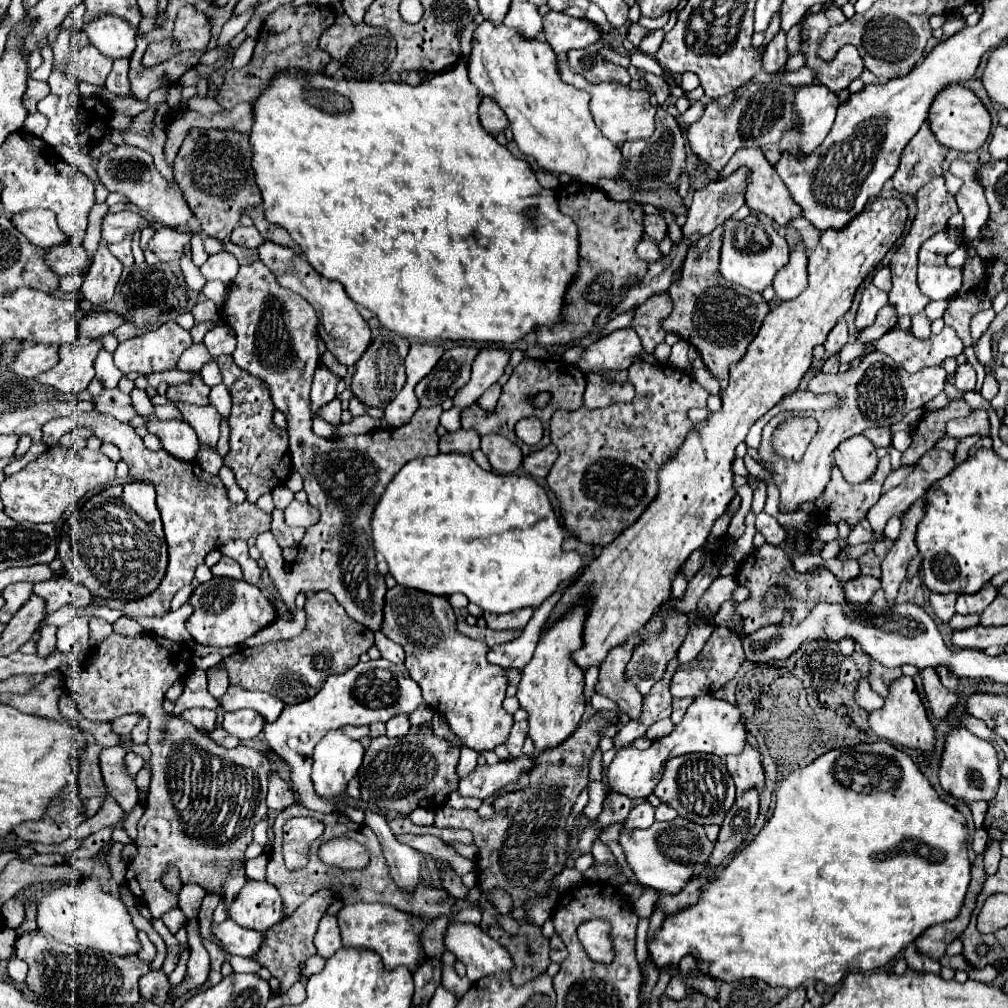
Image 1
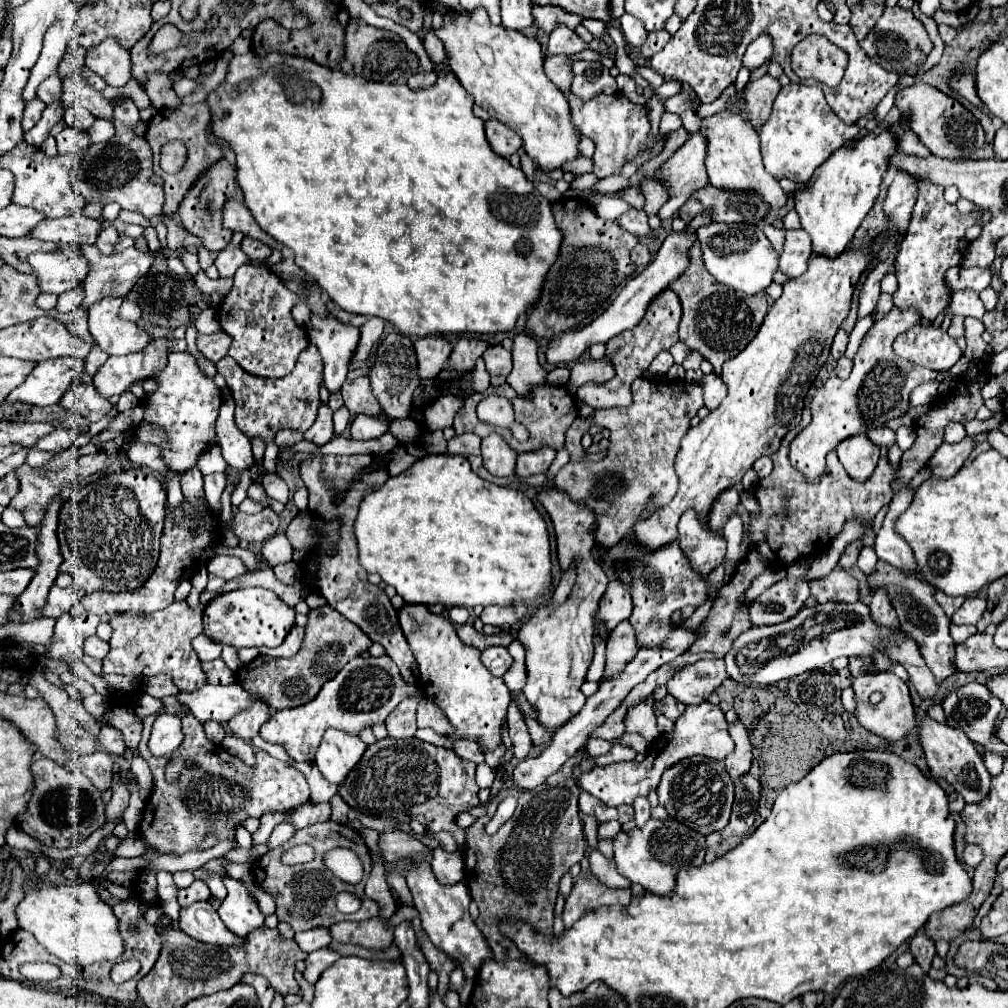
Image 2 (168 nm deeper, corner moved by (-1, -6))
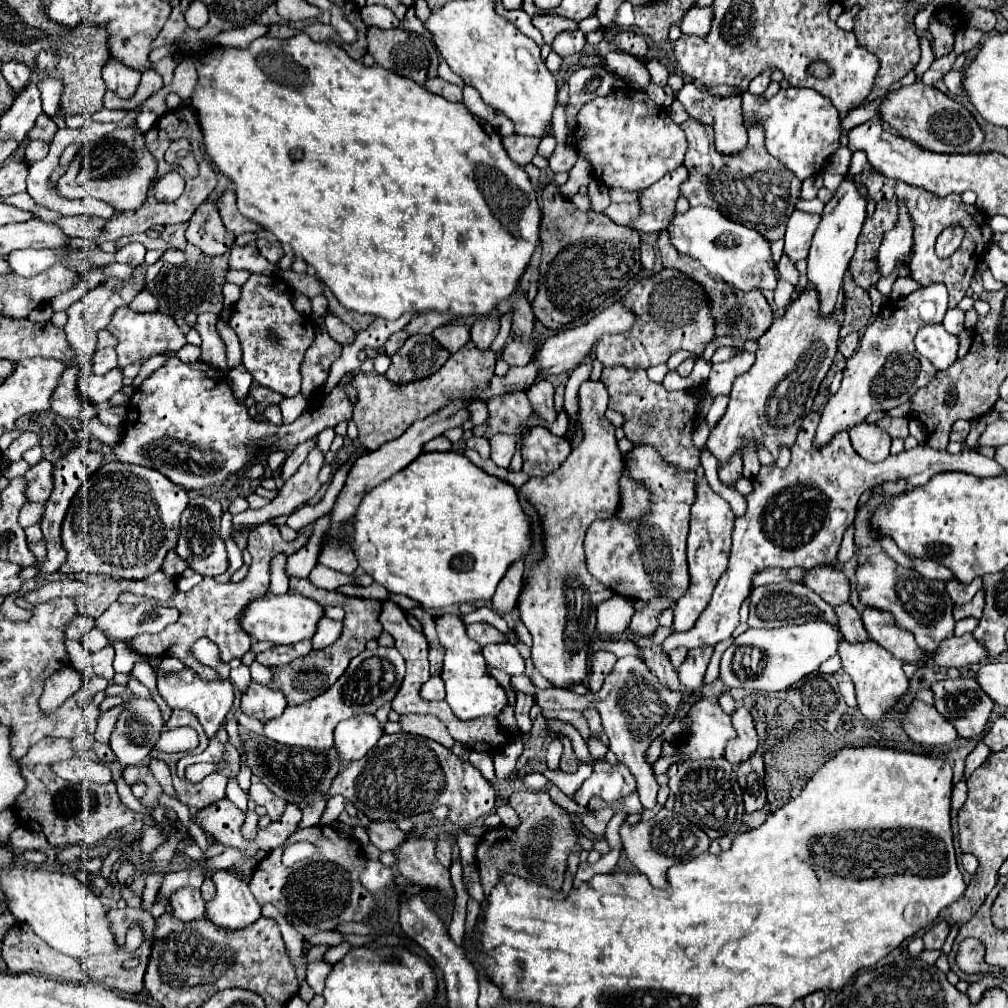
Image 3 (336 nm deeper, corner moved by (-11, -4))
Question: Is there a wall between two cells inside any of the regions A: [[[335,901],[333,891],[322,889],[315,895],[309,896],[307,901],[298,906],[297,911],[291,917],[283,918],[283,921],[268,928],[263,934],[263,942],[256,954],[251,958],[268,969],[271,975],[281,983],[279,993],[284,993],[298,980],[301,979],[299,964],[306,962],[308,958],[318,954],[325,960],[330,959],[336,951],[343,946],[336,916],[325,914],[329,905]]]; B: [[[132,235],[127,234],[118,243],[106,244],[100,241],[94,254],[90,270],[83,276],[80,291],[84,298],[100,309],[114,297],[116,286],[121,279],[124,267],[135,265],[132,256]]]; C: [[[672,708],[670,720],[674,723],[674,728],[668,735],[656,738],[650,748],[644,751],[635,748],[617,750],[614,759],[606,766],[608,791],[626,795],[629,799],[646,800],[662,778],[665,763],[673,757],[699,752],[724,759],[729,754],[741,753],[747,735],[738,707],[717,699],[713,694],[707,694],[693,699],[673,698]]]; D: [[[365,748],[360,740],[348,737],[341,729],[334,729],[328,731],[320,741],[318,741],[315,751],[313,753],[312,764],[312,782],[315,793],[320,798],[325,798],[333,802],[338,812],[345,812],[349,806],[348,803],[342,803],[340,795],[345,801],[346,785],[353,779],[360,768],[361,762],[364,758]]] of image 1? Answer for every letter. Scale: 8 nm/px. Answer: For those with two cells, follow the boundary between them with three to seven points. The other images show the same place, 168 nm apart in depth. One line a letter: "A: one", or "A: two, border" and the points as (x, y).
A: two, border (324, 913), (319, 918), (312, 939), (317, 953)
B: two, border (108, 244), (107, 249), (124, 266)
C: two, border (692, 699), (685, 709), (683, 716), (674, 724)
D: one

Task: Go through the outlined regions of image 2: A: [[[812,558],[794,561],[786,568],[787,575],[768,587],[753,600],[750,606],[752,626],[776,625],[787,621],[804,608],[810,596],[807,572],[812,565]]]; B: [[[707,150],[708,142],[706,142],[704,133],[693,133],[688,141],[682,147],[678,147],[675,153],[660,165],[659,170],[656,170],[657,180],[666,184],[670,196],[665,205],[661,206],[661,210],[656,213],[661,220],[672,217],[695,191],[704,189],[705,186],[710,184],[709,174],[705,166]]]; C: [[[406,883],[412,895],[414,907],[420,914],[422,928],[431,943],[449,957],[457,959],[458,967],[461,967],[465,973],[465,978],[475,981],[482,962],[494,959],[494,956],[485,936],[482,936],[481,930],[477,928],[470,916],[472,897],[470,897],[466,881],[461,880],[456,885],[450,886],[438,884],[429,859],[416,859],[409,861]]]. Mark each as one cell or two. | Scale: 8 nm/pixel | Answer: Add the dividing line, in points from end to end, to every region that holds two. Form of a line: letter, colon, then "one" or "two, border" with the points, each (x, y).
A: one
B: one
C: one

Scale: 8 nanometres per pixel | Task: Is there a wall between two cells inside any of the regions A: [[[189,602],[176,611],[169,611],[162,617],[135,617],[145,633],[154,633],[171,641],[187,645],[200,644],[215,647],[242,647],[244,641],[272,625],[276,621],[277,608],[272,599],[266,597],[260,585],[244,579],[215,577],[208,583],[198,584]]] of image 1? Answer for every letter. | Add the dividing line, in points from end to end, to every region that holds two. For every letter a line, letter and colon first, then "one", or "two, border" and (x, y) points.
A: two, border (189, 602), (192, 606), (192, 612), (185, 623), (185, 628), (194, 642)

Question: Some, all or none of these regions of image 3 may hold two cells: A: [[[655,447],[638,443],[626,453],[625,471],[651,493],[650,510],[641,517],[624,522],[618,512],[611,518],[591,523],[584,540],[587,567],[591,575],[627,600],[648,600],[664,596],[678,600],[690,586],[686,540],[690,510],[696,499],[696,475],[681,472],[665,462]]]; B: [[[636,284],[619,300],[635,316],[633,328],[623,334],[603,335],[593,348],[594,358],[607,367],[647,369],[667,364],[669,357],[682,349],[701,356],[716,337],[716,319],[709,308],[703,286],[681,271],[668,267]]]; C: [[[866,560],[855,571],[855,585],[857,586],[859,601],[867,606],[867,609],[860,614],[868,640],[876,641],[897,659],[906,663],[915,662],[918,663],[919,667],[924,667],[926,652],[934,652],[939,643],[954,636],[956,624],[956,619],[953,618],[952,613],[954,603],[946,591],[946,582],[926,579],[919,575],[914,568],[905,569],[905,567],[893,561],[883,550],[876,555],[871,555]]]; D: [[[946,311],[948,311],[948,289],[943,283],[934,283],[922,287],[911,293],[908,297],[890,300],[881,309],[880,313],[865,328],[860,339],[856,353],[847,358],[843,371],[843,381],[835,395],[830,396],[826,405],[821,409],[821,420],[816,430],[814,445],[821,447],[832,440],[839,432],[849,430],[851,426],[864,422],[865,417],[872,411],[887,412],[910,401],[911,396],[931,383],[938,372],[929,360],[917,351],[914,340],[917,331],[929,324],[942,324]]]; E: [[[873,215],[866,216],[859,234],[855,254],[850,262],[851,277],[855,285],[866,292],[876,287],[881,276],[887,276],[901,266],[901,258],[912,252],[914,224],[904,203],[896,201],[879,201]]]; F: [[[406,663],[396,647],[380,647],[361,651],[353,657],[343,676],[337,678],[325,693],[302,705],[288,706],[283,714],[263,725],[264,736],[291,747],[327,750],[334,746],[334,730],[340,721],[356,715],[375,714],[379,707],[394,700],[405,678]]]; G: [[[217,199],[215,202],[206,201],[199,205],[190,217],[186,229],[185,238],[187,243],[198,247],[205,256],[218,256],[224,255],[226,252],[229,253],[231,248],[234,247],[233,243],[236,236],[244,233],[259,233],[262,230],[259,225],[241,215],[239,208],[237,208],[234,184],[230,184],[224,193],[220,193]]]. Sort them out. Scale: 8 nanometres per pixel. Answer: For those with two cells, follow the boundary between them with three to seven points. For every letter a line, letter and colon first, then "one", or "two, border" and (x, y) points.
A: one
B: one
C: two, border (867, 607), (888, 612), (893, 621), (900, 628), (907, 630), (925, 652)
D: one
E: two, border (898, 201), (898, 214), (895, 225), (881, 238), (878, 248), (877, 268), (882, 275)
F: one
G: two, border (216, 201), (218, 214), (223, 225), (236, 235)

